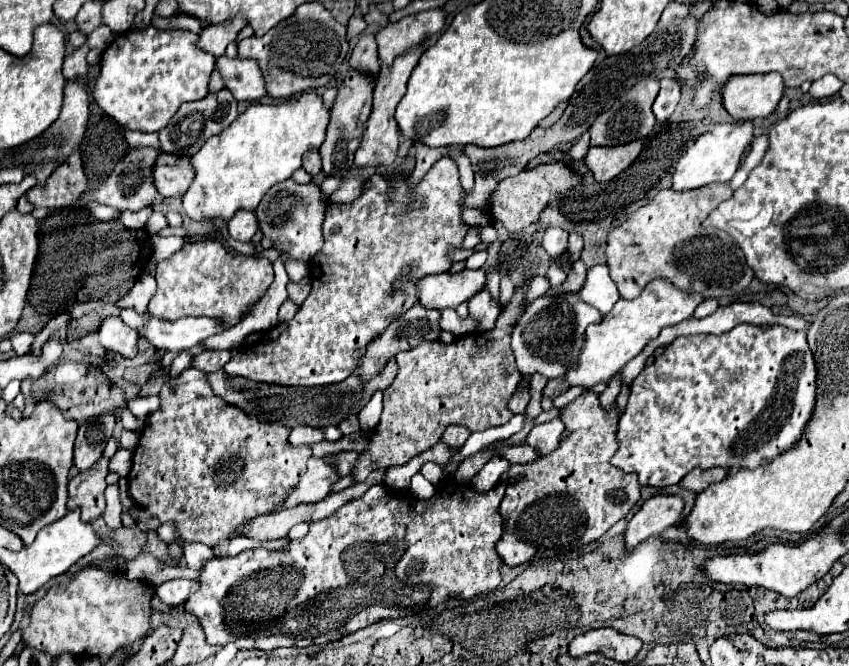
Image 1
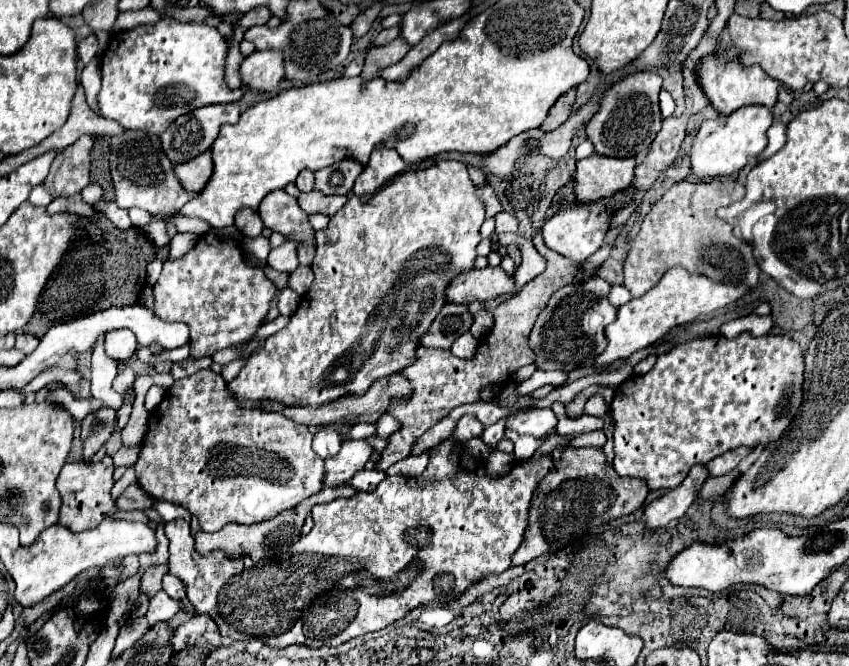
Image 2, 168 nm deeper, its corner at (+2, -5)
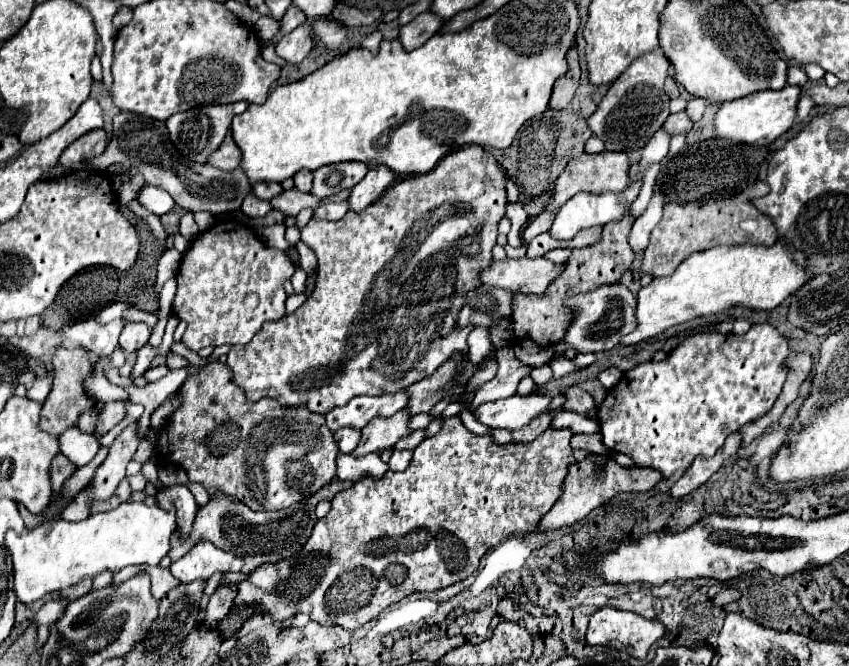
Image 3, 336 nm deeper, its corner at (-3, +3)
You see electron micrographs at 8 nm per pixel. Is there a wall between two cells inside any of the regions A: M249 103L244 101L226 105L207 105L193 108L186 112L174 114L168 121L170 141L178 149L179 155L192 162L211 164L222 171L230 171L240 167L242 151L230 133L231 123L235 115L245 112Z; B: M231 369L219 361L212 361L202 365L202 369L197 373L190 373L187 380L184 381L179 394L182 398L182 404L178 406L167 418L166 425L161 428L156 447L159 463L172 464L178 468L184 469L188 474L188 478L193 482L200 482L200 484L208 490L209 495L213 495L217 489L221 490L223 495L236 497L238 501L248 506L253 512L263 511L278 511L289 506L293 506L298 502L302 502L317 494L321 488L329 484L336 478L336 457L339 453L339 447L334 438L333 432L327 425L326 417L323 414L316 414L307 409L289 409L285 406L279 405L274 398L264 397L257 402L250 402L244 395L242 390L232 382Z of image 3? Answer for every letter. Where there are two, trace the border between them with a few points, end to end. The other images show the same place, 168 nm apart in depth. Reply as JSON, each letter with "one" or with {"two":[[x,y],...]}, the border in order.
{"A":{"two":[[229,131],[221,141],[221,144],[209,156],[207,163]]},"B":"one"}

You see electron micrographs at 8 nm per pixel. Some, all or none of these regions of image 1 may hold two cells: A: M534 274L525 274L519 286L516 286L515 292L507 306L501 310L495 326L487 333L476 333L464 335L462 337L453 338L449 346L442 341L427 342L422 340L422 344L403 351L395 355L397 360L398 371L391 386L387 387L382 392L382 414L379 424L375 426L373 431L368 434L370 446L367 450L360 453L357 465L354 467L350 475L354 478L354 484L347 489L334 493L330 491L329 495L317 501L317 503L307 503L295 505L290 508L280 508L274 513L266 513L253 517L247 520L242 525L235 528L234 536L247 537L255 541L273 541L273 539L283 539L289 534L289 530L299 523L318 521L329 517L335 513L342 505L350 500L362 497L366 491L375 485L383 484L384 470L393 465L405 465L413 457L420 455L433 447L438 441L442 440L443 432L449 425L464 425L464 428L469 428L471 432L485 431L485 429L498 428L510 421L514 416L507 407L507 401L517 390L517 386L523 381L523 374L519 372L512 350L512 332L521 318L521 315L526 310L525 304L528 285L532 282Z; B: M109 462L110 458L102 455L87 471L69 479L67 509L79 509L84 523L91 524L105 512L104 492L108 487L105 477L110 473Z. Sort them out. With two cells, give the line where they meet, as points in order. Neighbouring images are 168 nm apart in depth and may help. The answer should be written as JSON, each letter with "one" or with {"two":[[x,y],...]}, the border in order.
{"A":{"two":[[384,469],[376,468],[363,480],[354,482]]},"B":"one"}

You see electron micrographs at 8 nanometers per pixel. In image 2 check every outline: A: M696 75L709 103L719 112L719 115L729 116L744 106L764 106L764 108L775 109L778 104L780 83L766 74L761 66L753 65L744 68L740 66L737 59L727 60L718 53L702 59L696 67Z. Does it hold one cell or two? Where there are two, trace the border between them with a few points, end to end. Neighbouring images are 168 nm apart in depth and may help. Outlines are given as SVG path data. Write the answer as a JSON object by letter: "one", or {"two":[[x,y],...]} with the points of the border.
{"A":"one"}

